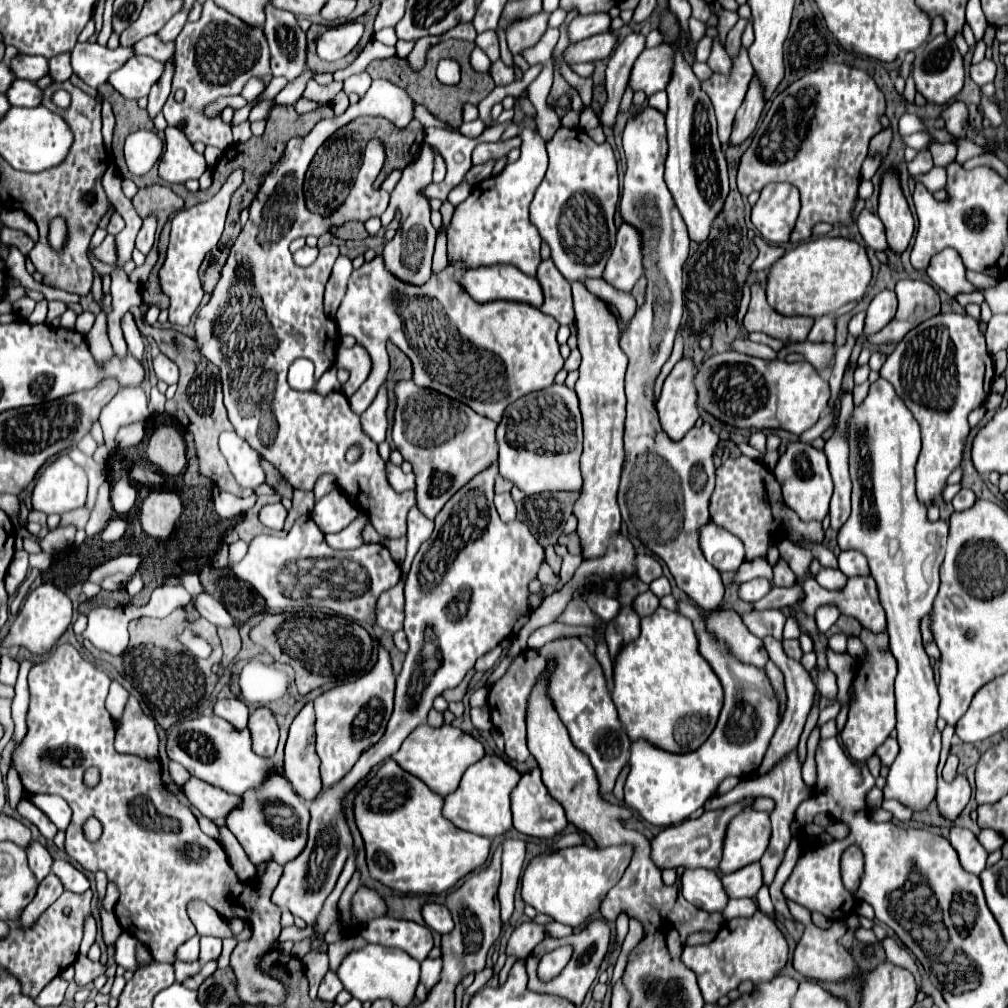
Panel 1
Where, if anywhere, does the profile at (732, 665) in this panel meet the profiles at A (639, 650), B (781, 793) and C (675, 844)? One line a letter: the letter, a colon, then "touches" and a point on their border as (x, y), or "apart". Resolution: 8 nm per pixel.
A: touches (717, 717)
B: touches (709, 799)
C: touches (673, 824)

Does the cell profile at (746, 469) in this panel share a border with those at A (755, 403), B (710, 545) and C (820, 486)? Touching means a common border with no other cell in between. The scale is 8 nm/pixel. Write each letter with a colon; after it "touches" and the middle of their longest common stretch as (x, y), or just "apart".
A: apart
B: touches (733, 534)
C: touches (786, 503)

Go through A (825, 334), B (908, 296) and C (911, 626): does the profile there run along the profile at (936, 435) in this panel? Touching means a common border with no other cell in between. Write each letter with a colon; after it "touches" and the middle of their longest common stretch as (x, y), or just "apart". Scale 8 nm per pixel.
A: apart
B: touches (918, 325)
C: touches (919, 432)

